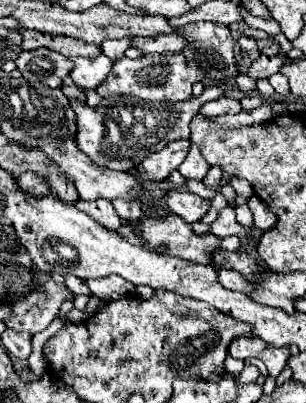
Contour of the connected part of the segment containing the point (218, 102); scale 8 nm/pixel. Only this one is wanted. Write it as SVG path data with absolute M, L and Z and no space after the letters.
M214 99L214 101L208 101L206 105L202 105L200 113L206 115L206 117L212 117L212 115L234 115L240 111L240 103L234 101L234 99Z

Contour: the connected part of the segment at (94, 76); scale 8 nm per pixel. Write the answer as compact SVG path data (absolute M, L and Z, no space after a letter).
M100 55L96 59L72 59L74 69L72 69L72 79L80 89L96 89L98 85L104 83L108 77L108 71L112 69L112 61L106 55Z

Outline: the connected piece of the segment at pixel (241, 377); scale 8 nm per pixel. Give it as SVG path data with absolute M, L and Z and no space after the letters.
M246 365L243 372L236 377L235 383L238 383L238 385L252 383L252 381L256 381L259 376L260 372L257 367L253 365Z

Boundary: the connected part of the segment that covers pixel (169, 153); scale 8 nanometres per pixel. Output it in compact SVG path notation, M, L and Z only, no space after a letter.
M172 141L162 151L148 155L140 165L134 165L142 181L162 181L166 179L178 165L184 161L184 155L188 153L190 141Z

